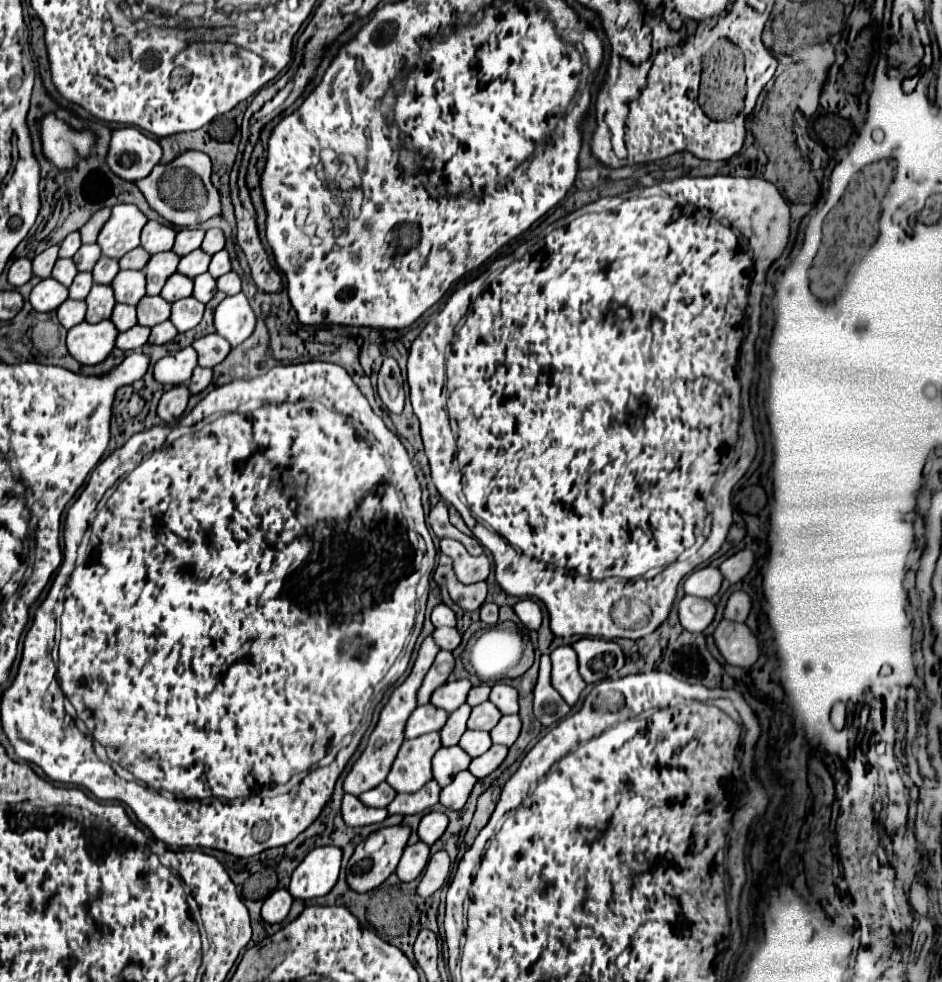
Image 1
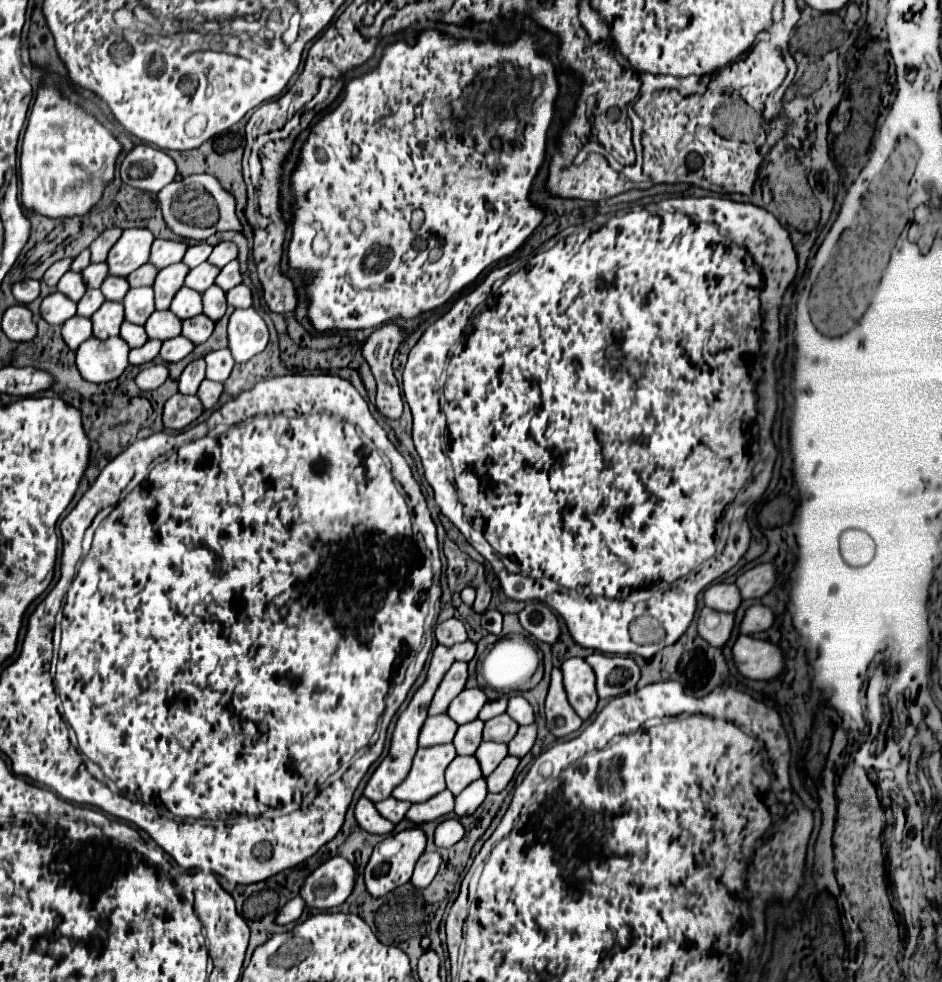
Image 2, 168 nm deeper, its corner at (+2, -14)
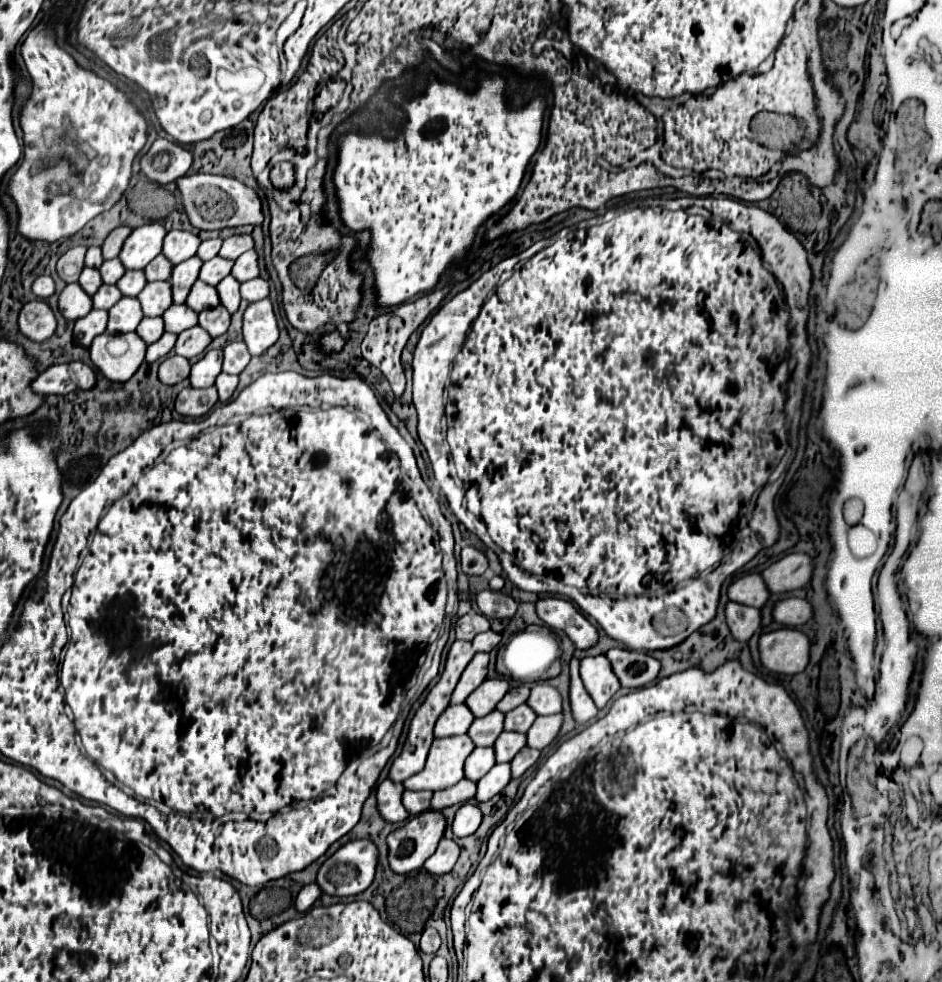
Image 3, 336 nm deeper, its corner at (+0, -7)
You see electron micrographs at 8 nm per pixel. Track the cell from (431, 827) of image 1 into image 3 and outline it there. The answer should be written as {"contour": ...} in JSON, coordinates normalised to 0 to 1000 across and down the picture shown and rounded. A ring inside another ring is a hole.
{"contour":[[[496,816],[492,818],[483,832],[481,832],[481,838],[479,838],[479,844],[481,844],[481,850],[483,852],[496,852],[500,848],[506,846],[506,842],[511,840],[511,826],[508,822],[504,820],[504,816]]]}

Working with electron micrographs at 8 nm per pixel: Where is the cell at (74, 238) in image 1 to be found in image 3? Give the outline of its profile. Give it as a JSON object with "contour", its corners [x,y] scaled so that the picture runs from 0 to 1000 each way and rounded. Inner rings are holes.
{"contour":[[[94,252],[92,262],[90,262],[90,272],[105,272],[107,268],[109,268],[107,252]]]}

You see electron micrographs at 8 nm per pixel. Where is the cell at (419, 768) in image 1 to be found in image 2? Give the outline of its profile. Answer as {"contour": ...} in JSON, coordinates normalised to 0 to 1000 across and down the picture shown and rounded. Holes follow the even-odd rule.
{"contour":[[[468,758],[458,762],[445,762],[438,774],[438,782],[428,798],[417,804],[417,811],[432,817],[451,817],[470,807],[472,782],[483,774],[485,766],[481,758]]]}

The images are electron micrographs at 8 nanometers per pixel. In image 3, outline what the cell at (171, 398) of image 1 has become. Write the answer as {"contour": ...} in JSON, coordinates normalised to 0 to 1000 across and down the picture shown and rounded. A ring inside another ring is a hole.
{"contour":[[[220,394],[220,396],[194,396],[188,406],[186,406],[186,419],[196,425],[215,425],[220,423],[226,412],[230,410],[230,396]]]}

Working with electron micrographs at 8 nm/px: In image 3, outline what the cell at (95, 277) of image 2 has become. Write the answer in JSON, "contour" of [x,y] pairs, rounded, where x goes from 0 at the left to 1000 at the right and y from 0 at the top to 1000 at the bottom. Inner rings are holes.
{"contour":[[[126,264],[109,266],[109,270],[105,272],[105,278],[109,282],[109,288],[116,288],[116,290],[124,288],[124,284],[131,280],[131,276],[133,276],[133,272],[131,272],[131,268]]]}

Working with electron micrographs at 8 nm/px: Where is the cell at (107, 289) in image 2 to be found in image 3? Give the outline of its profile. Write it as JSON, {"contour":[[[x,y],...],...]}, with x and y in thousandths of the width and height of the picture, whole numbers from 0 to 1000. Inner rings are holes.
{"contour":[[[133,276],[131,282],[122,288],[122,292],[135,300],[135,302],[145,302],[150,298],[150,294],[154,292],[156,284],[152,280],[152,276]]]}

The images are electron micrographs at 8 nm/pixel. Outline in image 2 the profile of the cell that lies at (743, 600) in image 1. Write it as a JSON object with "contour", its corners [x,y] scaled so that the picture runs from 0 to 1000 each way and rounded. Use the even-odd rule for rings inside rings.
{"contour":[[[801,615],[791,623],[789,635],[787,635],[787,646],[801,646],[801,644],[810,644],[816,642],[823,633],[823,625],[816,617],[810,615]]]}

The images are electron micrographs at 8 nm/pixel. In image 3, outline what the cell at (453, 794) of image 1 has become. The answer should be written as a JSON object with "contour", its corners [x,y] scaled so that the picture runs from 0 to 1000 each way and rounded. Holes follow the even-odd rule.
{"contour":[[[532,777],[532,779],[523,779],[523,783],[511,791],[506,795],[506,808],[504,808],[504,816],[513,818],[519,816],[523,810],[532,808],[534,801],[542,795],[542,785],[540,785],[540,777]]]}

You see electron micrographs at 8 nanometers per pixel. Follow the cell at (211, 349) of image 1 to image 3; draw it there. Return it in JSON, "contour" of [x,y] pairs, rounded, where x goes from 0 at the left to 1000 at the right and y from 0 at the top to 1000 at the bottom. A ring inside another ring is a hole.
{"contour":[[[245,347],[237,355],[237,378],[245,380],[245,382],[254,382],[262,374],[264,366],[266,366],[266,362],[262,359],[260,349],[258,347]]]}

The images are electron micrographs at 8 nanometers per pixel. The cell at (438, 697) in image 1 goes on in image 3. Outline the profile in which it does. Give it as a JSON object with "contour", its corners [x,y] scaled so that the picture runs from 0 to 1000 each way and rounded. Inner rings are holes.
{"contour":[[[515,691],[513,698],[508,698],[496,710],[494,716],[504,730],[513,730],[525,722],[525,718],[532,714],[538,702],[540,702],[540,696],[536,691]]]}

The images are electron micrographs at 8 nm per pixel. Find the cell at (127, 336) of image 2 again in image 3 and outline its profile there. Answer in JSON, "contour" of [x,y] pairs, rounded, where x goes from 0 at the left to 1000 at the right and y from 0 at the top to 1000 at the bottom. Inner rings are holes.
{"contour":[[[154,323],[152,329],[148,329],[145,333],[145,341],[158,351],[162,347],[167,347],[171,341],[173,341],[173,325],[171,323],[165,323],[165,325],[158,325]]]}

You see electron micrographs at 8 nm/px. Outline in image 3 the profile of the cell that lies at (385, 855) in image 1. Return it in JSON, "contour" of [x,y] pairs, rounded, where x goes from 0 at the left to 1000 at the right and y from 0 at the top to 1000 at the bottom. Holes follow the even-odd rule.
{"contour":[[[451,826],[419,844],[411,852],[415,887],[430,891],[447,885],[449,879],[462,869],[472,840],[475,836],[466,826]]]}

